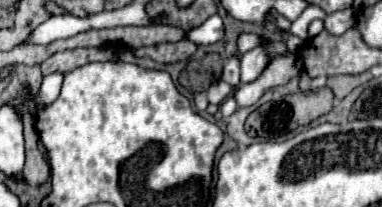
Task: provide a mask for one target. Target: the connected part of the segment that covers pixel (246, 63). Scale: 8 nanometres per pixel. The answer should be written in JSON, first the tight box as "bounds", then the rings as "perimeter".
{"bounds":[240,48,268,84],"perimeter":[[[254,48],[250,52],[246,52],[242,58],[240,58],[240,82],[242,84],[248,84],[248,82],[254,82],[264,66],[268,62],[268,56],[262,48]]]}

